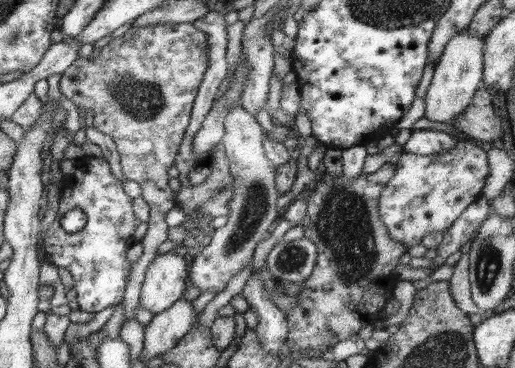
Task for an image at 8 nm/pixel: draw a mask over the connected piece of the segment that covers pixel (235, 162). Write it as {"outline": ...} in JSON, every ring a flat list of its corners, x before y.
{"outline":[[240,104,230,107,225,122,225,136,220,142,229,160,230,175,234,178,234,198,229,202,226,225,214,230,211,242,201,250,193,252,189,277,190,284,198,286,200,292,215,290,220,293,253,258,256,244,266,237,279,221,276,199,280,196,275,185,276,166,266,157,262,147,263,128,256,118,242,109]]}

